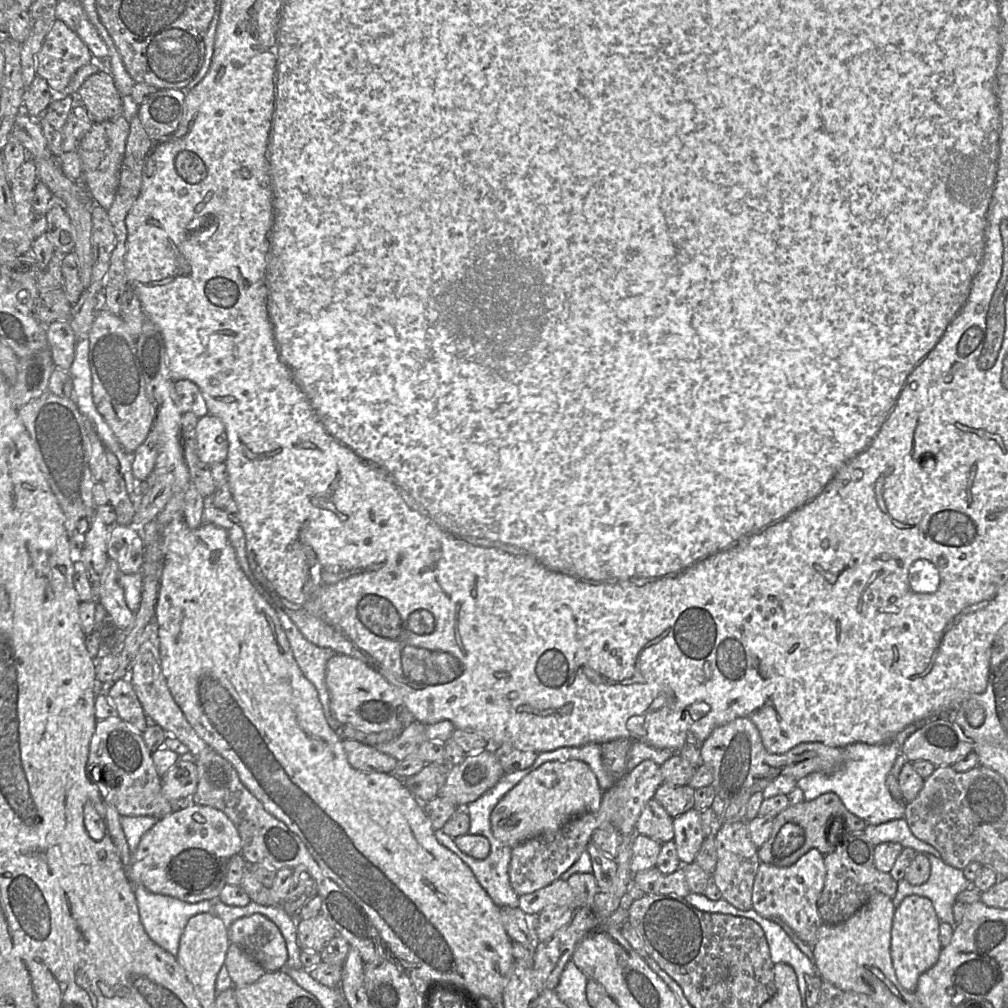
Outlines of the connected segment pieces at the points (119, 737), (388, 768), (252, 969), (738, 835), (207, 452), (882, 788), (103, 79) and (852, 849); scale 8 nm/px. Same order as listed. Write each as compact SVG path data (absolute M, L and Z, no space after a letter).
M118 716L96 721L86 773L104 801L113 805L121 816L151 816L159 819L172 812L170 802L161 793L161 777L142 733Z
M343 739L343 743L347 760L354 769L393 774L398 762L394 757L354 740Z
M234 943L229 944L224 964L235 987L250 985L266 972L244 949Z
M748 821L723 823L715 836L717 864L712 872L712 881L721 892L722 898L738 908L749 910L752 908L752 889L760 861L758 848L751 840Z
M208 413L199 418L196 425L197 455L207 465L225 462L229 443L224 423Z
M922 719L908 725L886 744L870 745L858 742L845 746L842 749L843 760L833 772L813 772L797 780L797 787L803 791L804 800L811 801L824 793L833 792L849 812L863 819L867 824L878 825L903 818L906 802L897 801L892 797L886 785L886 777L901 753L901 747L907 737L930 720L932 719Z
M108 70L89 76L76 95L83 101L93 122L103 122L121 116L123 100Z
M849 833L841 837L835 843L834 851L824 855L824 864L826 877L823 890L817 900L818 913L823 923L834 925L845 922L865 905L873 894L883 893L892 899L897 892L897 882L889 873L879 871L874 865L874 846L863 833Z

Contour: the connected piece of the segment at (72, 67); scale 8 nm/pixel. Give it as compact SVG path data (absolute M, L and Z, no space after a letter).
M56 19L47 33L36 58L36 73L44 78L55 96L66 93L74 74L81 67L95 61L86 44L63 21Z

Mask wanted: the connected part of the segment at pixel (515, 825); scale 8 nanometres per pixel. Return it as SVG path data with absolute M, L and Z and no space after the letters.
M581 760L548 761L526 775L496 804L490 815L491 831L502 844L513 848L531 838L553 834L571 819L600 808L603 790L596 774Z

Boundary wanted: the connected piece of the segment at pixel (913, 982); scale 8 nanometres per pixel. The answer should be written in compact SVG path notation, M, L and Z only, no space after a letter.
M919 895L905 897L895 908L891 931L891 959L900 985L914 993L919 977L937 963L941 950L940 920L932 902Z

